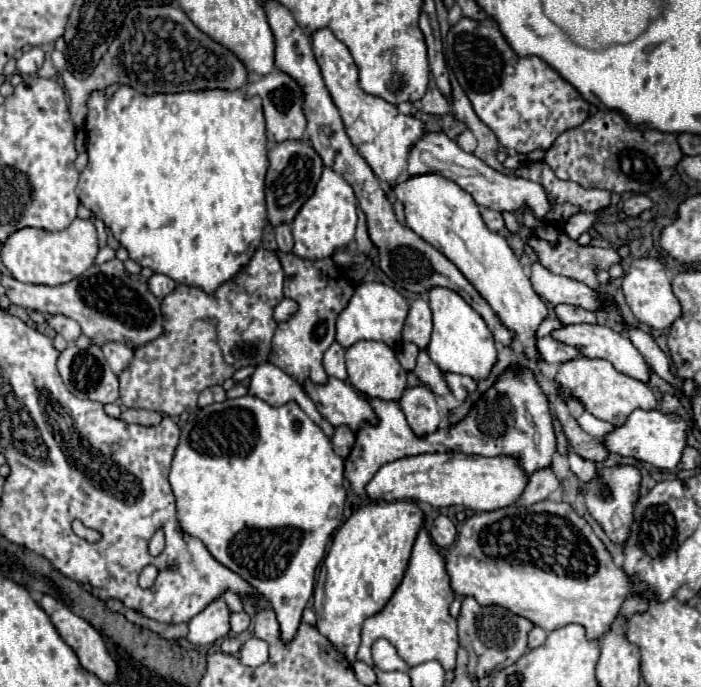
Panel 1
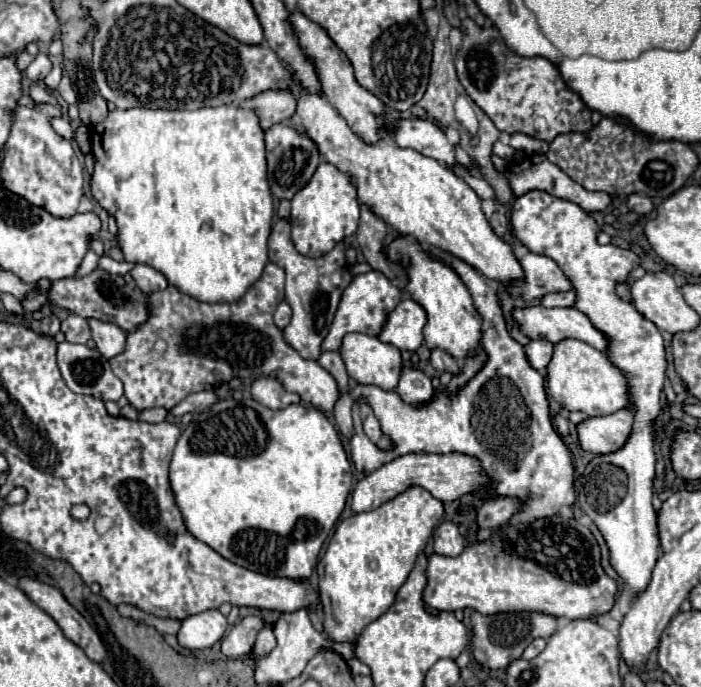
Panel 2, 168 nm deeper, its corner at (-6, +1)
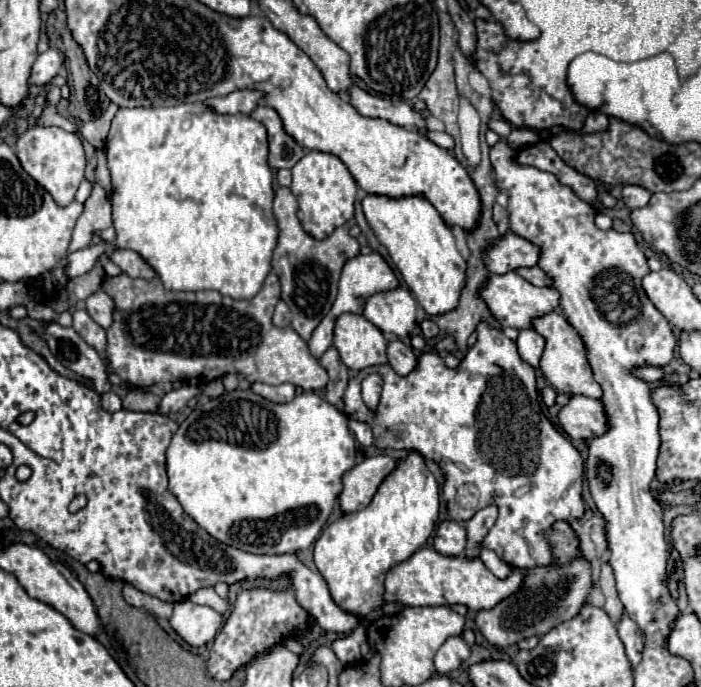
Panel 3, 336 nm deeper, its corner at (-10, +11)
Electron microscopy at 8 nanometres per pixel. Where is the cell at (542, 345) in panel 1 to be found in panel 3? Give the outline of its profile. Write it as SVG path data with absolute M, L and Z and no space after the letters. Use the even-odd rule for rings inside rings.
M522 329L516 339L516 347L518 347L518 355L522 357L522 361L538 369L538 361L544 351L544 339L534 329Z

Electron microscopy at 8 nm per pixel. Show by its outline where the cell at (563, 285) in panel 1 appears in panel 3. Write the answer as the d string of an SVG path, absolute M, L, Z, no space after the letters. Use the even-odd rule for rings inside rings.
M512 231L500 235L496 243L482 251L482 261L486 269L498 275L514 271L518 267L534 267L538 263L538 257L540 249Z

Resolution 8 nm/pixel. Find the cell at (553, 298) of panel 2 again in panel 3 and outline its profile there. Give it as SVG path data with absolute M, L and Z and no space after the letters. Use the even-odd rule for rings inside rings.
M522 267L522 269L516 269L516 273L522 275L526 281L530 281L536 287L550 287L552 285L552 281L546 277L546 273L540 267Z

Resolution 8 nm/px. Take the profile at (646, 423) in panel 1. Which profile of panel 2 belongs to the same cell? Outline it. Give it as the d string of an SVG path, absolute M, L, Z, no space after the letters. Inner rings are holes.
M626 407L606 417L590 417L578 425L578 441L582 449L604 455L618 451L632 433L634 407Z

